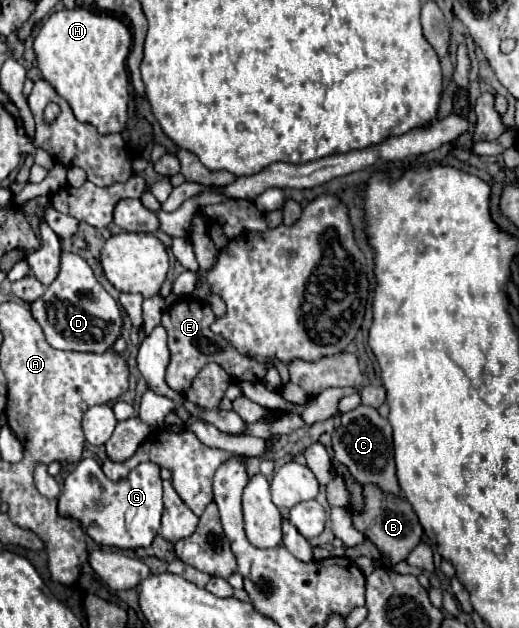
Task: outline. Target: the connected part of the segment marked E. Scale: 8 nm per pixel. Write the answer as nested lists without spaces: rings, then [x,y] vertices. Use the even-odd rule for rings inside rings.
[[[180,297],[174,305],[170,305],[162,315],[162,325],[168,331],[168,349],[170,349],[170,365],[166,369],[166,385],[180,395],[186,395],[194,377],[206,363],[218,363],[234,381],[264,381],[268,367],[252,357],[240,355],[226,339],[212,333],[210,325],[214,323],[214,313],[208,303],[198,301],[194,297]]]

